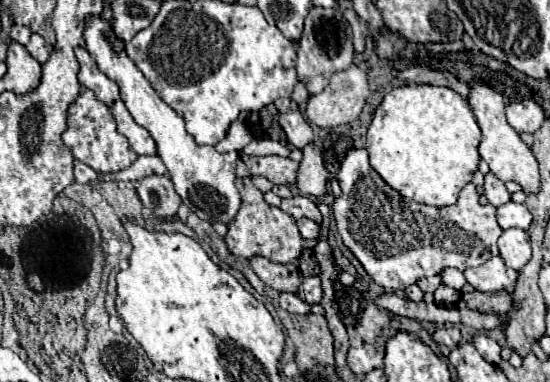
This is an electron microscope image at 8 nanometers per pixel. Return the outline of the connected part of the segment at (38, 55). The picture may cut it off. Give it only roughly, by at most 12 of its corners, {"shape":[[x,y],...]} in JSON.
{"shape":[[36,33],[26,45],[38,63],[48,61],[52,47]]}

